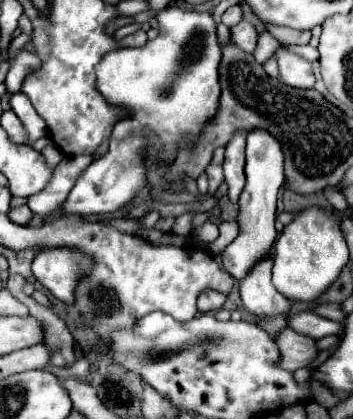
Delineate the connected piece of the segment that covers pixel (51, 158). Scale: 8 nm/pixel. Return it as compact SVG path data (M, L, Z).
M48 144L44 150L40 150L42 152L42 156L46 158L46 164L50 164L50 168L54 168L54 166L58 166L58 162L64 158L62 156L62 152L54 146L54 144Z

